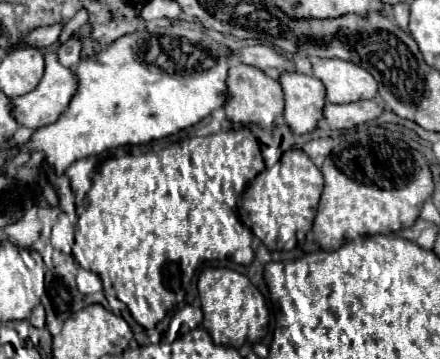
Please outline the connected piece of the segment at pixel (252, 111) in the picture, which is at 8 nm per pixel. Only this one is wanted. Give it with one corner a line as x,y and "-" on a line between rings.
231,64
227,74
227,102
225,114
233,124
259,124
261,128
273,128
273,122
283,116
283,94
277,80
269,78
265,72
255,66

